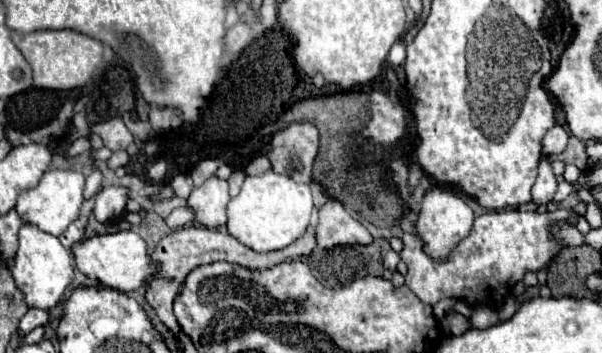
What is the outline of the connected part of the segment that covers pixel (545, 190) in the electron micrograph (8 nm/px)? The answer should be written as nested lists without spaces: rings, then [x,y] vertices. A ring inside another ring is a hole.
[[[541,159],[541,165],[539,165],[539,177],[531,189],[531,195],[533,195],[533,201],[535,203],[549,203],[553,199],[557,191],[557,177],[551,169],[551,161],[549,159]]]

